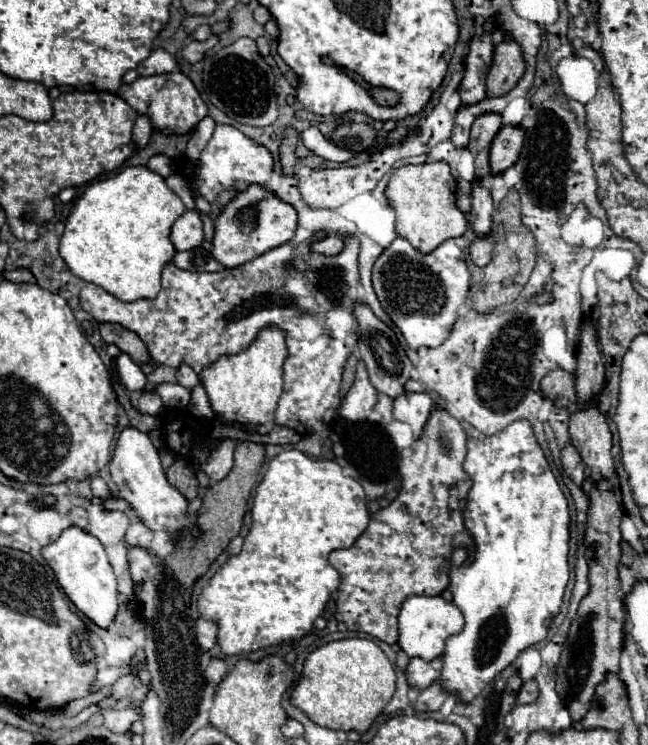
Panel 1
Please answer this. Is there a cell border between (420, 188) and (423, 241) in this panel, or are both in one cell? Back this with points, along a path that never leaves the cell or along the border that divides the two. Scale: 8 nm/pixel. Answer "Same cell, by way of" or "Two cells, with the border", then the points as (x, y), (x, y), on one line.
Same cell, by way of (414, 207)

